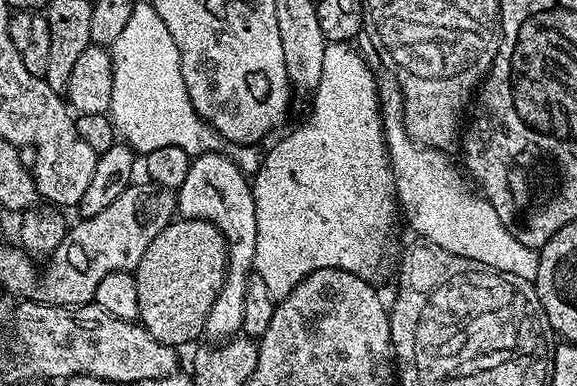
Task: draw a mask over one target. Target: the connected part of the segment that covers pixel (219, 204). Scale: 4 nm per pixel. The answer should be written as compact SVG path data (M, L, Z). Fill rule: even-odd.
M217 151L194 156L189 174L177 192L178 214L185 219L200 219L217 225L227 242L227 276L207 318L205 335L211 341L226 341L242 332L246 289L255 270L257 209L252 184L229 156L230 154Z

